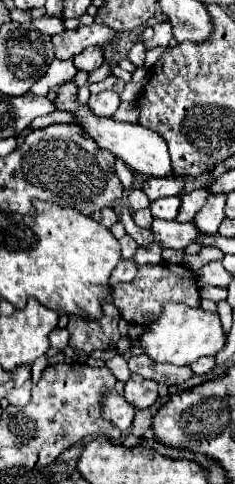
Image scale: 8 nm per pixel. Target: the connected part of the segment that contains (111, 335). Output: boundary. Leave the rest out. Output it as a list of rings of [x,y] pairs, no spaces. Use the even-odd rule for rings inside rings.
[[[105,298],[103,304],[103,314],[99,320],[87,320],[81,316],[71,316],[69,318],[69,332],[71,332],[71,346],[77,350],[85,350],[91,354],[93,350],[113,350],[117,347],[117,340],[121,336],[117,328],[119,320],[119,310],[113,306],[111,298]]]

